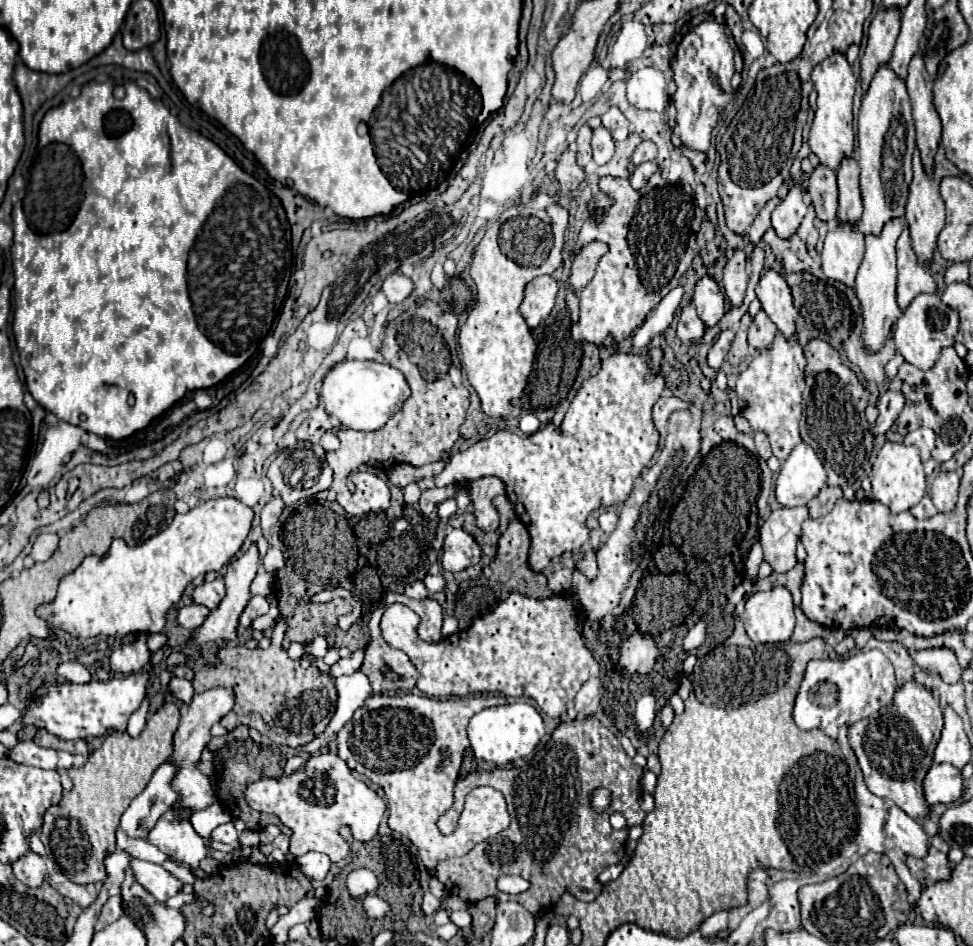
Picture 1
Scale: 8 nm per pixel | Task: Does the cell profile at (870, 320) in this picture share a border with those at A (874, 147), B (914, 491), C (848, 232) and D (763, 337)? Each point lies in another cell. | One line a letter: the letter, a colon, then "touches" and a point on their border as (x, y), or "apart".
A: touches (883, 227)
B: apart
C: touches (860, 261)
D: apart

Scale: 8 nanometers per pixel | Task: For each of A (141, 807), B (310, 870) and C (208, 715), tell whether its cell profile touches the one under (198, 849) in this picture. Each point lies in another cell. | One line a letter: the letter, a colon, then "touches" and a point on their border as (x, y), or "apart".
A: touches (157, 820)
B: apart
C: touches (181, 809)

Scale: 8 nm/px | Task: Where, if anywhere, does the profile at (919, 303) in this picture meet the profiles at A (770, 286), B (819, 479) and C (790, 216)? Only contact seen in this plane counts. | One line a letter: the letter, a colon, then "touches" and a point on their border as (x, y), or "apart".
A: apart
B: apart
C: apart

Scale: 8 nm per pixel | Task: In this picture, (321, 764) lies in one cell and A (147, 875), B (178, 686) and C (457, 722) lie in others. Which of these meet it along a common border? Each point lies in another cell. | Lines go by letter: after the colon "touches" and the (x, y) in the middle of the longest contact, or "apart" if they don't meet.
A: apart
B: apart
C: touches (344, 761)

